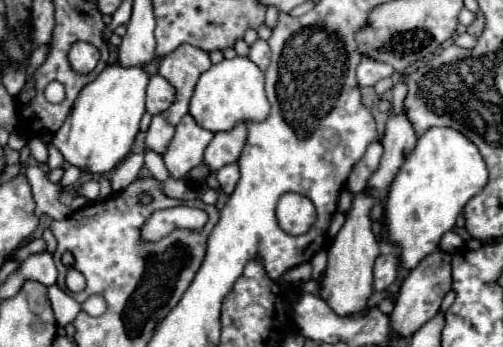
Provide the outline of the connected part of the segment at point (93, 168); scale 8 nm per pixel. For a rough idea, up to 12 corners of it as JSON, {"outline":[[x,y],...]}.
{"outline":[[106,65],[52,145],[104,175],[130,153],[144,67]]}

